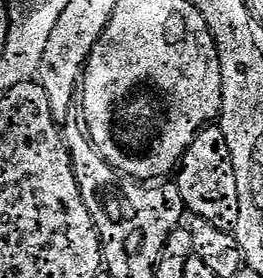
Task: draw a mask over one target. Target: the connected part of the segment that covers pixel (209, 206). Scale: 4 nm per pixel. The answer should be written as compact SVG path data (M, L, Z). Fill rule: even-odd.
M216 126L205 127L197 136L195 141L182 155L178 161L177 171L180 174L176 178L178 192L185 204L200 218L208 222L215 231L228 234L238 224L240 207L238 199L238 184L236 184L235 171L228 152L228 138L223 135L222 130Z

